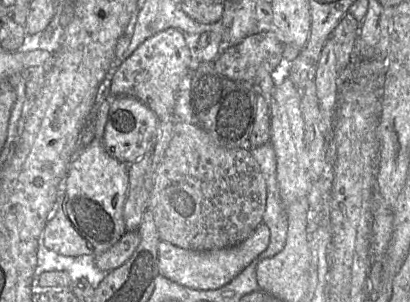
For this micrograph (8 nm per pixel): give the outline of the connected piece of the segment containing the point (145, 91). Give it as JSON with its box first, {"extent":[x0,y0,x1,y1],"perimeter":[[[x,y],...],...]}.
{"extent":[110,28,191,121],"perimeter":[[[167,28],[146,39],[122,62],[111,79],[110,95],[137,98],[154,111],[159,121],[173,118],[180,84],[191,71],[191,54],[184,34]]]}

